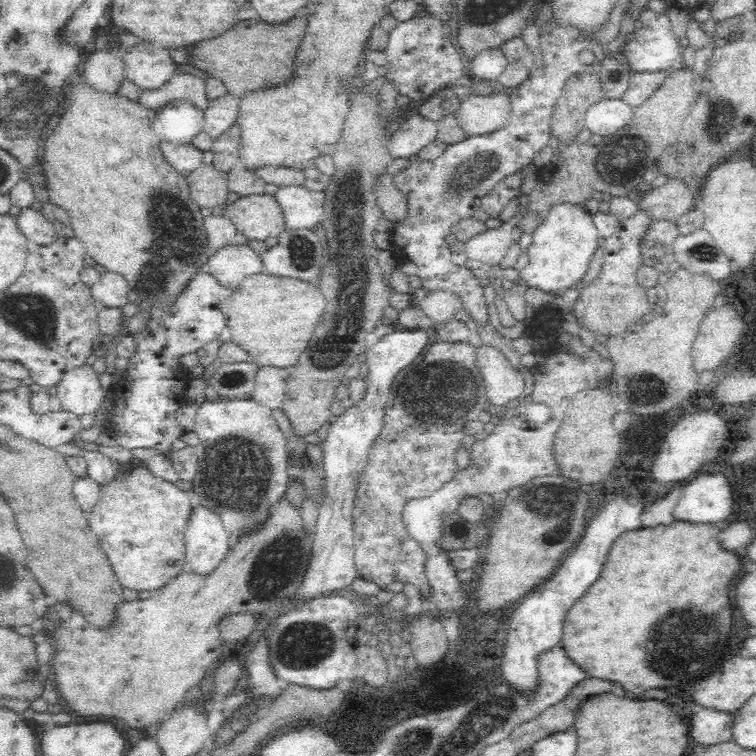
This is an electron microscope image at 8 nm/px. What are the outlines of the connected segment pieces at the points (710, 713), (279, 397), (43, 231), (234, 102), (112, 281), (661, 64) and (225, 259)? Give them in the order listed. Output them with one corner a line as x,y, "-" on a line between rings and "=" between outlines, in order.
711,708
698,710
690,716
690,736
701,745
718,744
732,738
732,714
=
275,366
260,367
255,378
252,399
264,408
272,411
282,409
286,394
286,380
290,376
289,368
=
32,207
20,209
15,217
20,232
30,241
32,246
52,244
57,233
48,219
39,210
=
228,93
208,101
206,110
203,110
203,130
212,138
220,136
227,128
238,122
238,106
240,100
=
104,271
100,280
91,287
93,297
101,306
124,306
132,296
132,290
123,274
=
644,8
633,30
633,39
626,42
623,50
632,70
656,72
666,70
681,62
682,48
678,45
680,30
671,23
667,13
=
228,245
215,253
207,261
209,273
223,287
237,289
250,275
266,272
260,247
249,245

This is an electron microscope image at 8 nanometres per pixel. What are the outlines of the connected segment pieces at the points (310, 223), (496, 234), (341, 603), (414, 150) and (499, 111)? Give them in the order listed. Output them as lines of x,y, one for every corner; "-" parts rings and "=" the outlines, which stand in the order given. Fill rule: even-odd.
277,186
274,200
282,209
285,228
314,228
320,225
324,216
325,193
312,191
304,186
=
504,224
472,236
465,242
464,252
467,258
478,260
484,267
494,269
513,245
512,230
514,230
512,224
=
326,595
318,597
311,603
301,606
293,613
287,614
279,620
277,629
271,634
270,660
274,670
286,684
297,684
303,687
322,691
336,687
347,687
356,676
359,662
356,656
356,632
359,629
360,610
355,601
347,595
=
413,112
411,116
400,123
396,131
387,138
387,152
393,159
411,158
430,144
437,137
434,121
=
509,90
486,96
469,94
461,101
455,117
467,135
482,136
506,126
511,108

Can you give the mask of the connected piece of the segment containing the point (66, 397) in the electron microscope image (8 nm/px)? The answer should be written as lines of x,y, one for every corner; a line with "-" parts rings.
85,365
66,372
55,385
62,411
78,417
94,415
102,408
105,391
99,382
99,374

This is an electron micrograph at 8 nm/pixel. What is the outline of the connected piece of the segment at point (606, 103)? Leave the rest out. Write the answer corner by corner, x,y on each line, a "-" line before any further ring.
602,98
585,114
585,127
602,137
616,132
633,119
633,107
620,98

